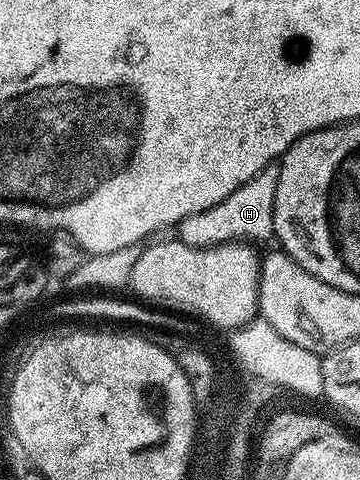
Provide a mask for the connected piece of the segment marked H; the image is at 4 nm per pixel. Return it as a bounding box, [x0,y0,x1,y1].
[176,165,279,247]

